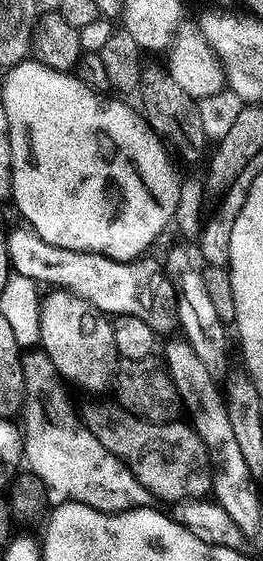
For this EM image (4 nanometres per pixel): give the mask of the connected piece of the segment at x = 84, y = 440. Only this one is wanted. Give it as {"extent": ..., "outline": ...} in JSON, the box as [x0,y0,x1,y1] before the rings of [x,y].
{"extent":[20,348,152,514],"outline":[[[36,348],[33,354],[25,353],[20,363],[24,373],[22,458],[30,473],[42,480],[49,503],[58,507],[63,502],[77,502],[107,514],[151,507],[152,493],[121,458],[106,452],[94,440],[92,433],[81,424],[77,411],[64,403],[60,395],[62,382],[50,356]]]}

